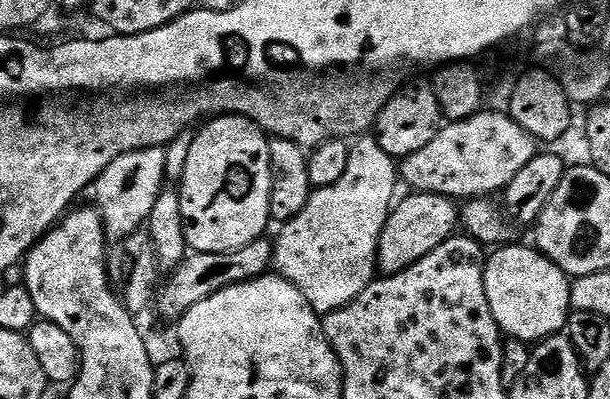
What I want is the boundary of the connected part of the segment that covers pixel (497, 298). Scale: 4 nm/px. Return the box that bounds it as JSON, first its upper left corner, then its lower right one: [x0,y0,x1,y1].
[484,245,572,344]

